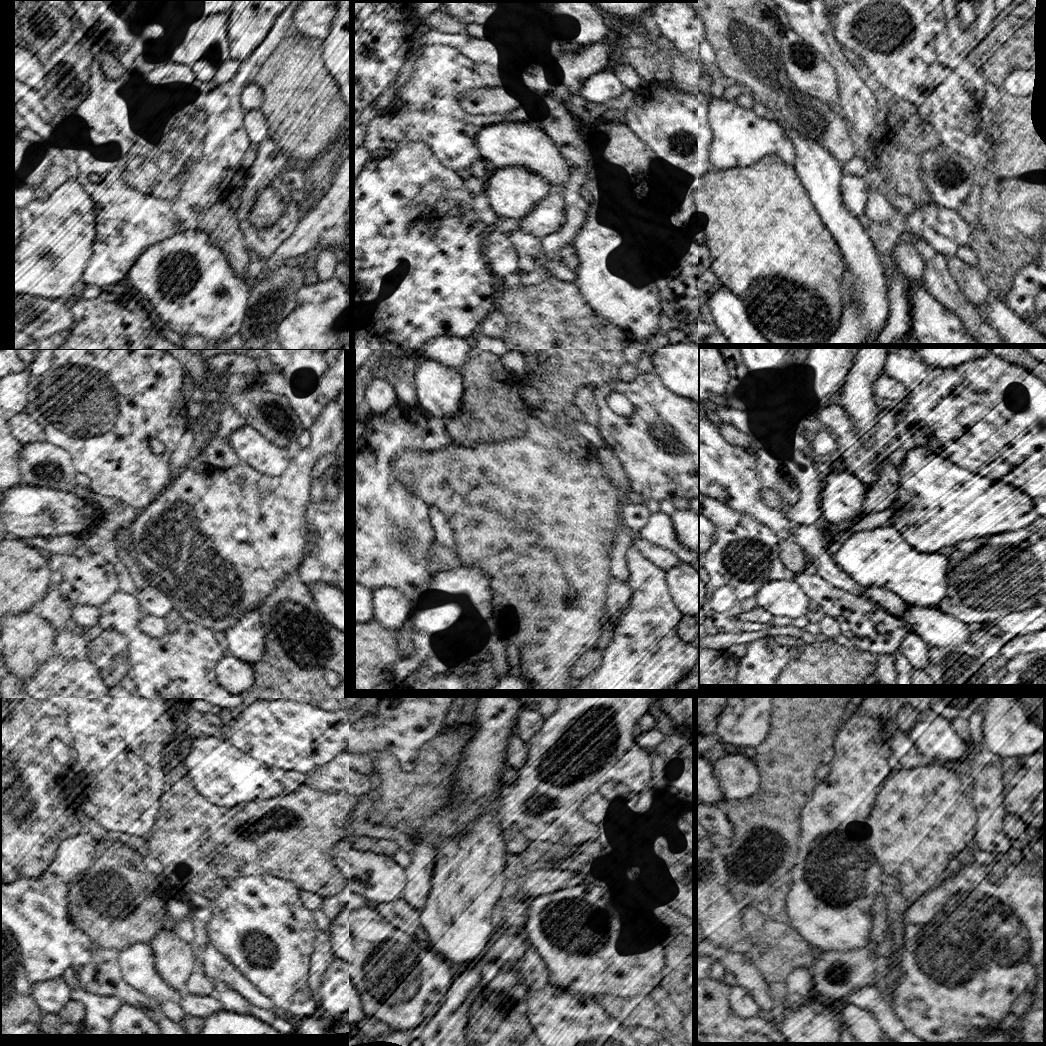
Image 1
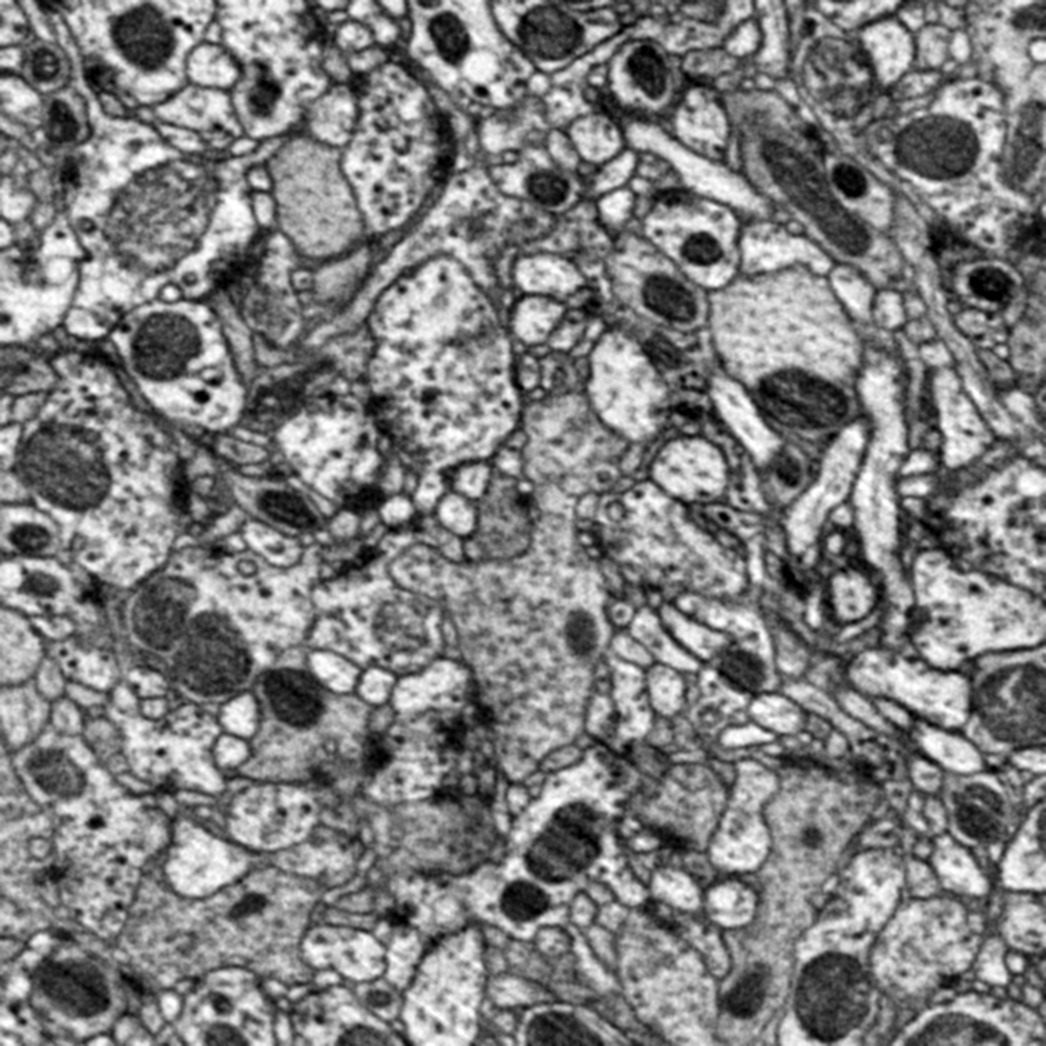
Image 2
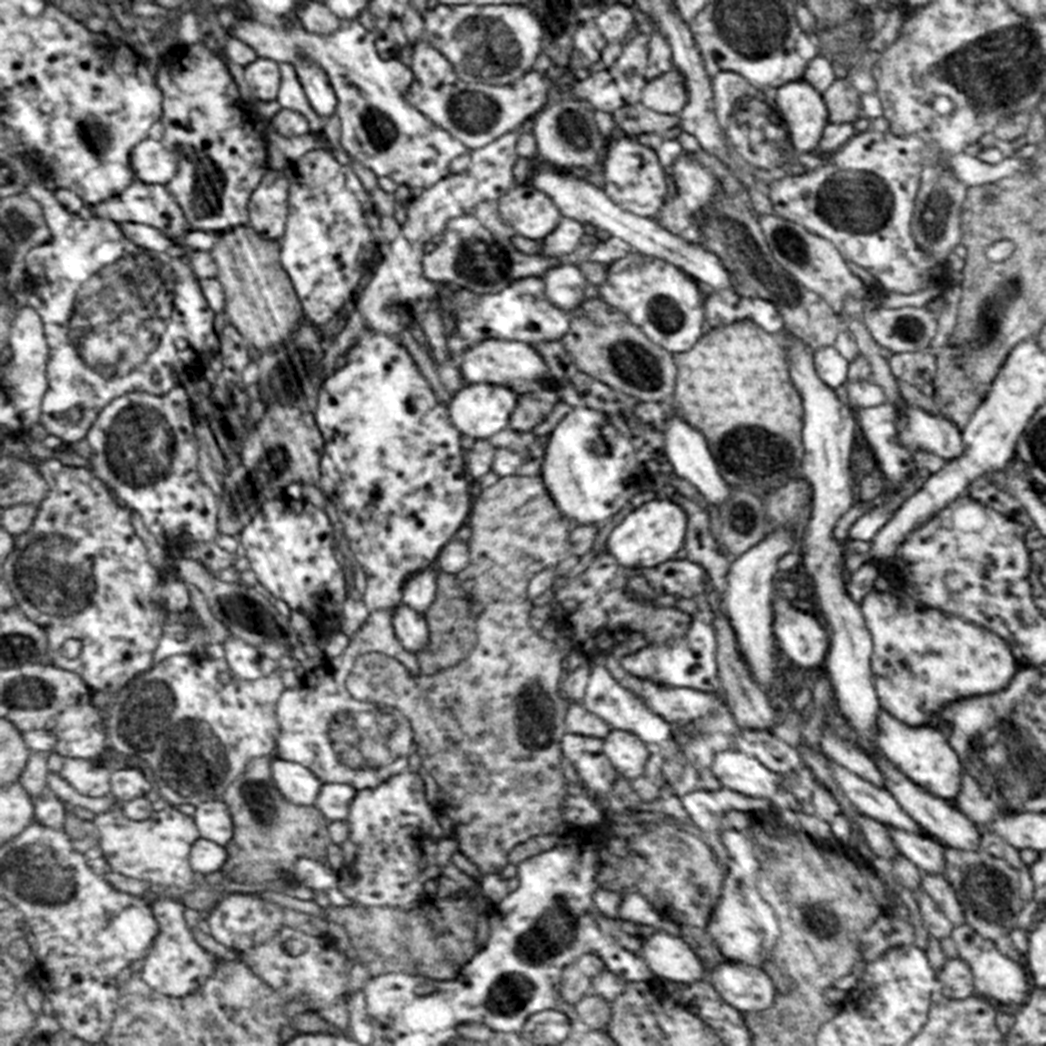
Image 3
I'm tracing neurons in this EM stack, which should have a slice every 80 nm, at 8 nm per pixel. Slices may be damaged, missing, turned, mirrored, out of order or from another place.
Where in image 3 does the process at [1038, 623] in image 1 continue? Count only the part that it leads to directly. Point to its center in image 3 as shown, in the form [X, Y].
[1038, 831]

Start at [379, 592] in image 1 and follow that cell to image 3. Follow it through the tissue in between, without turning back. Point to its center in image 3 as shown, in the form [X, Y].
[334, 801]

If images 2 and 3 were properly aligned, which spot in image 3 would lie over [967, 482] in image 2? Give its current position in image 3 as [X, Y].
[906, 520]

